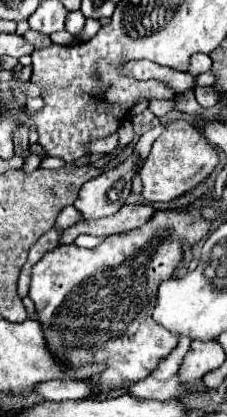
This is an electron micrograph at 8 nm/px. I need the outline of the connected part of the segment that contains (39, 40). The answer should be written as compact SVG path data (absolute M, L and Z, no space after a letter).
M28 30L28 32L24 34L24 40L28 40L30 44L34 44L36 48L46 48L46 46L52 44L50 36L46 36L46 34L36 34L36 30Z

